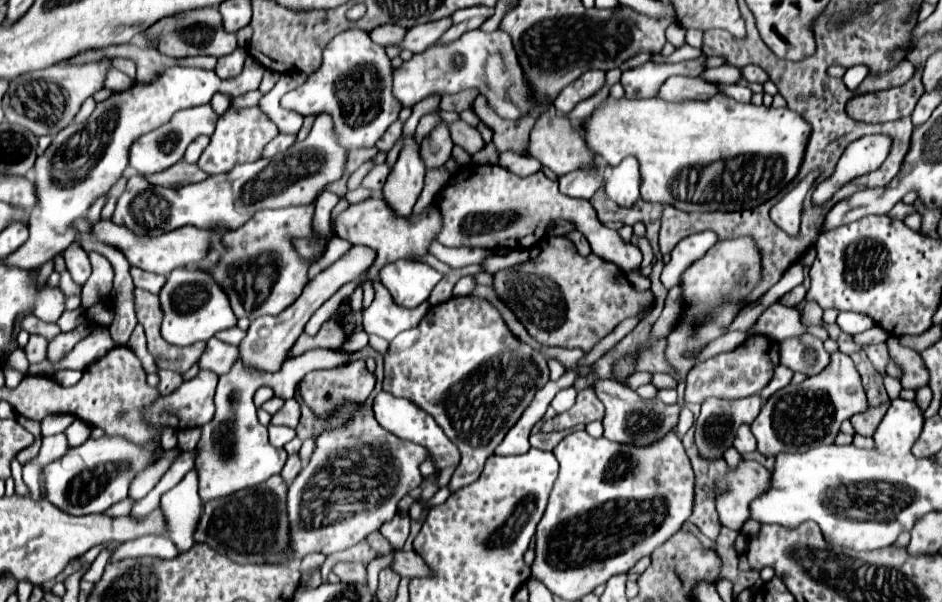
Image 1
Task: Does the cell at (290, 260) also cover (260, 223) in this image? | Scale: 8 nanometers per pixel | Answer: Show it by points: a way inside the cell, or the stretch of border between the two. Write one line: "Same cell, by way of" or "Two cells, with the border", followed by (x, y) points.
Same cell, by way of (286, 254)

